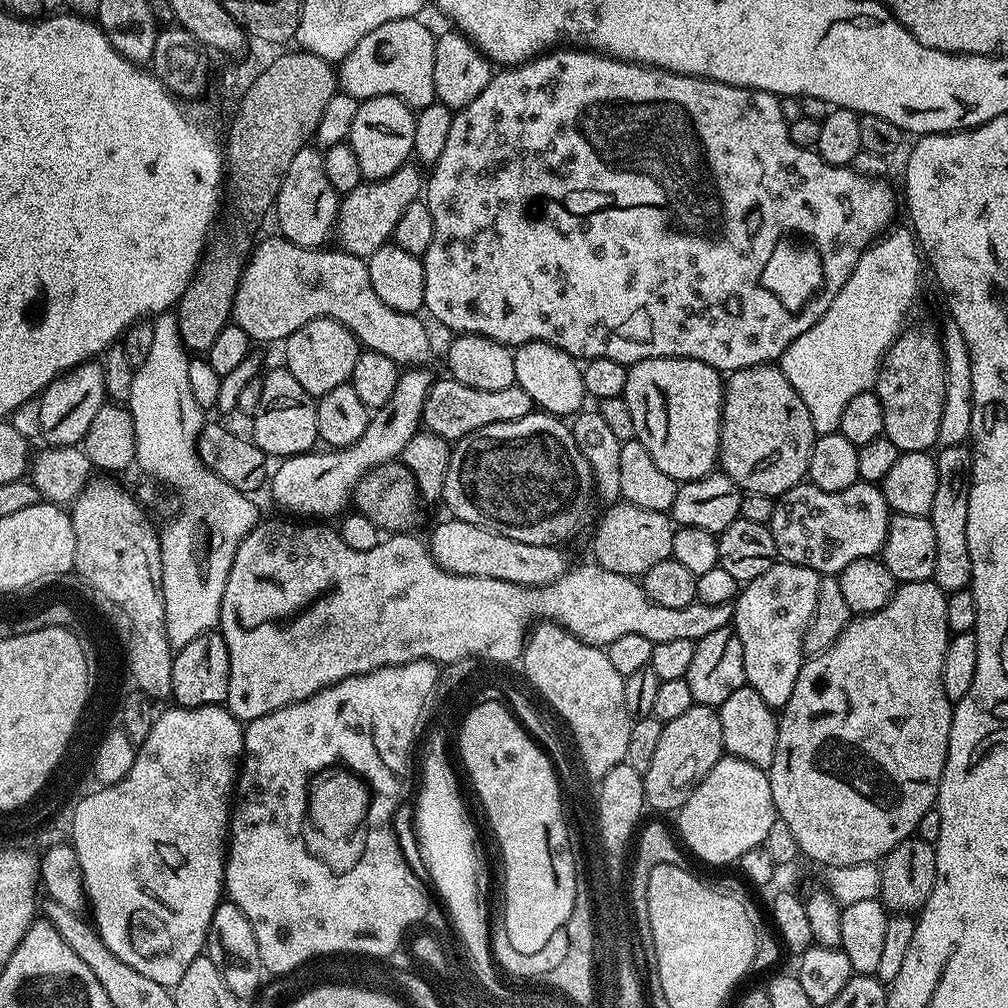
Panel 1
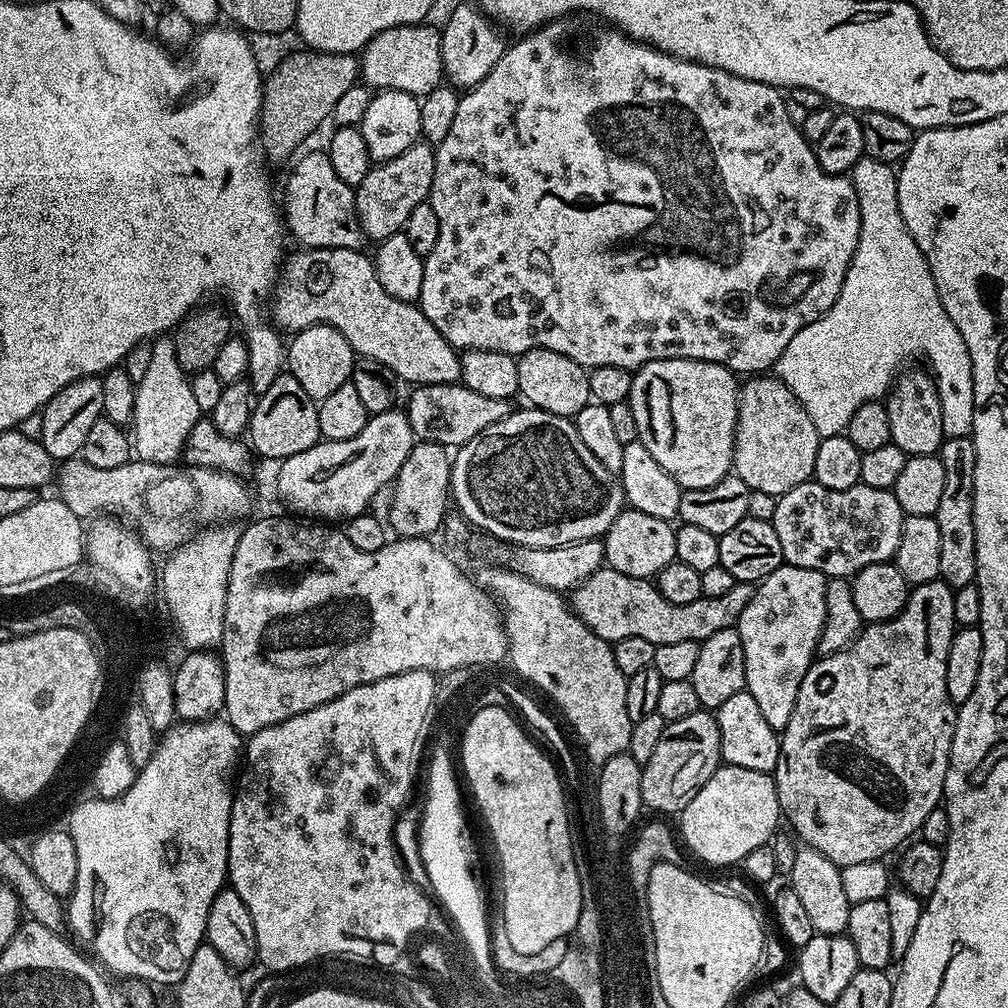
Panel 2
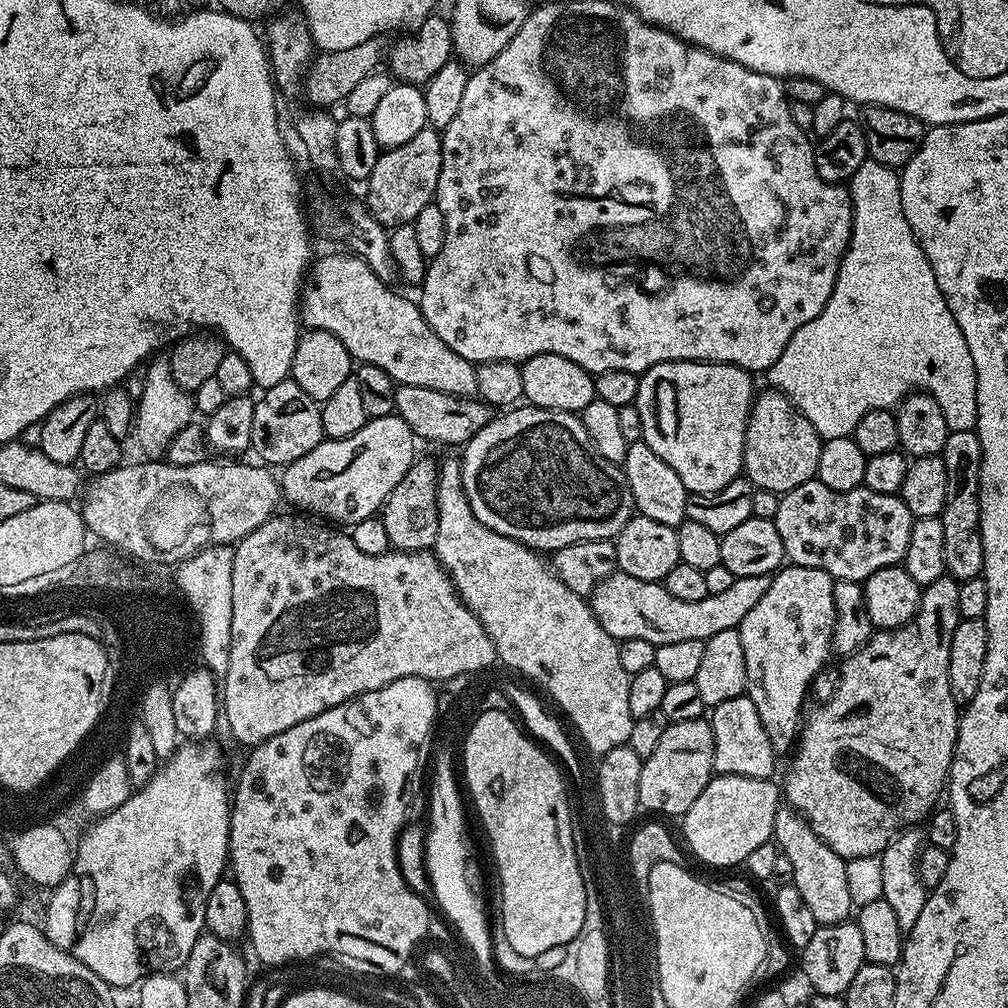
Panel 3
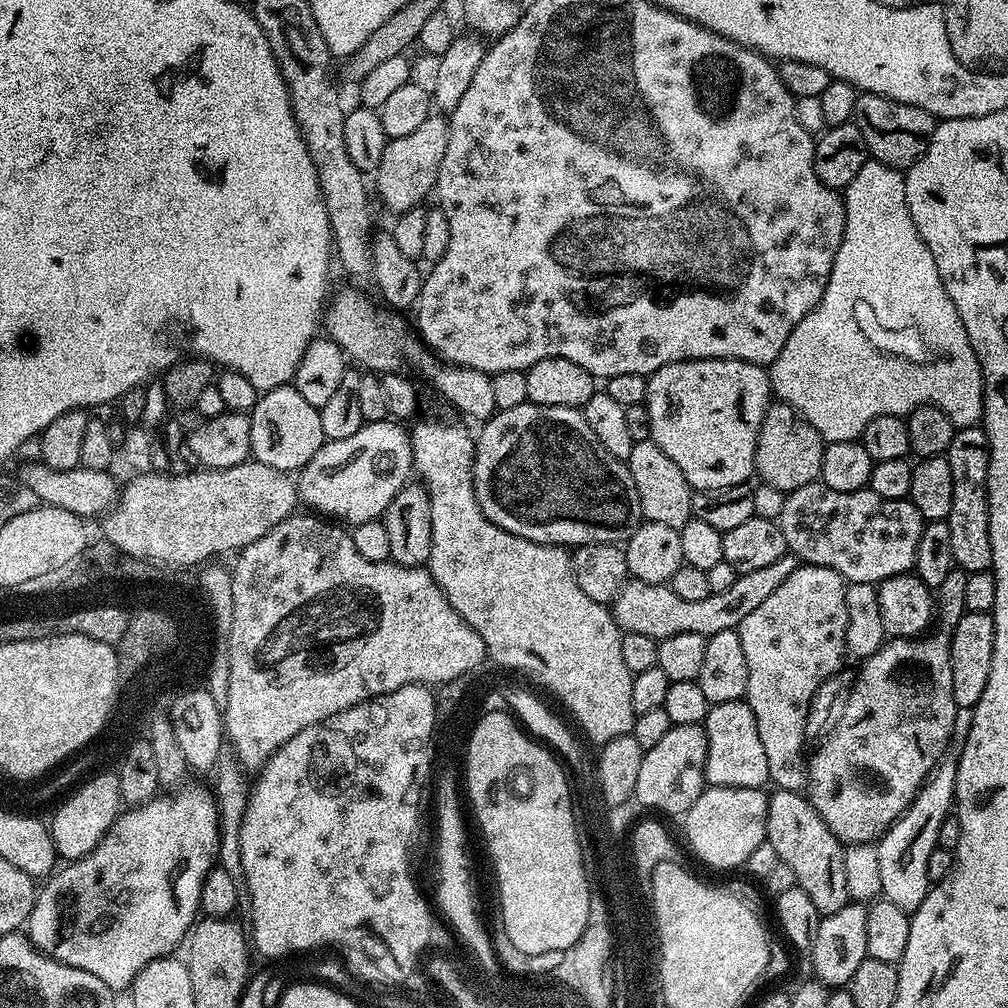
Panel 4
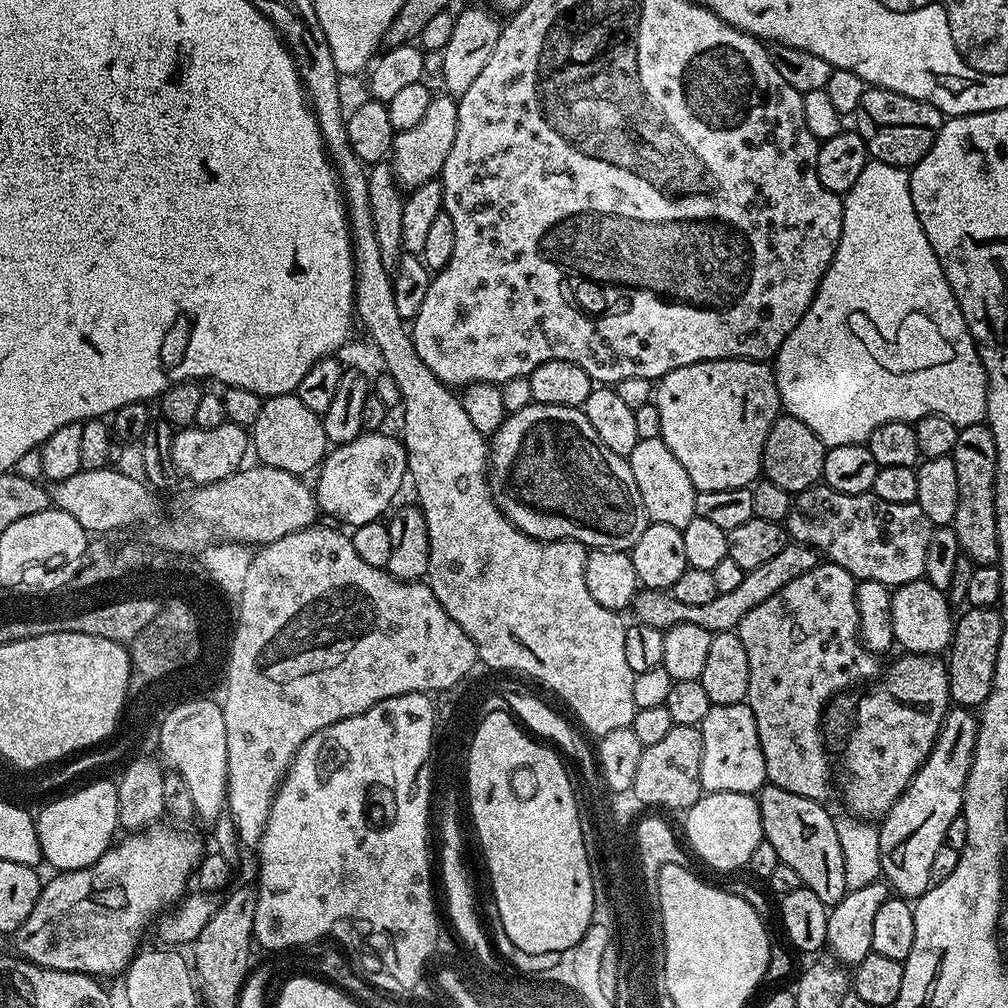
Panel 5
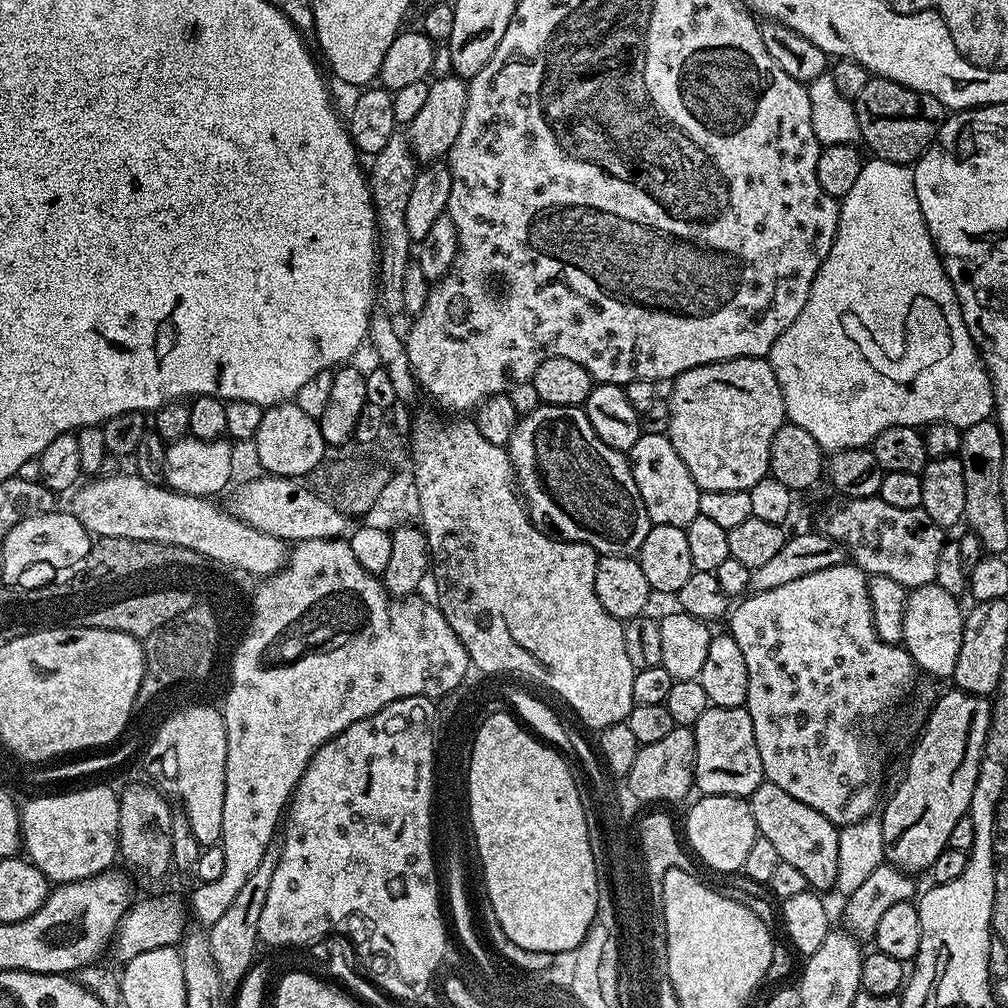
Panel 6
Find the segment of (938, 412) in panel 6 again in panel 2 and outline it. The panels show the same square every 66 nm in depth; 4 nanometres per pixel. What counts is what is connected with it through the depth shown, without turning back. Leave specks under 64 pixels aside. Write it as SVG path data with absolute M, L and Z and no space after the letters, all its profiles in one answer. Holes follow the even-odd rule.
M866 155L853 166L850 179L860 207L860 237L854 258L846 270L846 278L834 306L830 306L822 318L810 322L810 326L802 326L802 330L790 338L790 346L782 350L774 369L790 394L798 398L802 410L810 414L810 422L814 422L814 430L821 438L841 435L847 429L850 418L854 418L854 410L858 410L858 406L885 395L884 371L888 364L900 364L915 356L921 356L929 364L930 375L936 382L945 437L972 435L974 370L970 350L966 350L966 342L962 342L958 326L950 322L950 314L946 314L946 306L942 306L942 298L938 298L930 266L922 250L918 250L918 242L914 242L914 238L910 238L910 230L906 230L906 222L898 210L896 174L897 169L893 165Z

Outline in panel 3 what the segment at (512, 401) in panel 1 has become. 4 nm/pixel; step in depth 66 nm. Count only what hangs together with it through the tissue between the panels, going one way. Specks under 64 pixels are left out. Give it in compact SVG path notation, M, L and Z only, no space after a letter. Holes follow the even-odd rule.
M399 385L396 389L396 410L403 422L410 426L417 441L429 440L436 444L467 444L482 426L492 421L494 412L484 400L469 398L467 396L455 396L454 394L442 394L442 390L426 390L426 386Z

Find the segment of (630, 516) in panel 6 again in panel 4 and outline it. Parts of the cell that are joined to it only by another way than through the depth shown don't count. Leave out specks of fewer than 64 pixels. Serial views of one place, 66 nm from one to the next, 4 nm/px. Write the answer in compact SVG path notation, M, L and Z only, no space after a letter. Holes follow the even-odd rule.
M527 402L514 406L513 409L502 409L496 415L483 421L484 428L475 437L476 457L472 460L472 477L474 478L474 490L478 498L478 506L490 522L502 526L510 534L518 534L527 540L533 540L539 544L555 544L557 546L579 546L581 544L619 544L623 545L638 530L642 523L640 514L640 499L638 490L634 486L634 478L630 478L630 470L627 463L602 446L598 438L594 438L594 430L586 426L586 418L579 408L563 408L562 406L542 406L541 404L529 404Z

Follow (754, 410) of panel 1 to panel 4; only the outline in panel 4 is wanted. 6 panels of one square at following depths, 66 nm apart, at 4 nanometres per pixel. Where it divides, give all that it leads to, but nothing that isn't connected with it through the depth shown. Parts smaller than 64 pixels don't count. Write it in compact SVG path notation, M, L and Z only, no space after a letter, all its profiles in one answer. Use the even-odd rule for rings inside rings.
M776 402L769 407L756 443L755 475L763 483L782 490L785 494L798 490L798 486L814 484L820 480L822 454L826 441L805 420L800 419L796 409L783 402Z

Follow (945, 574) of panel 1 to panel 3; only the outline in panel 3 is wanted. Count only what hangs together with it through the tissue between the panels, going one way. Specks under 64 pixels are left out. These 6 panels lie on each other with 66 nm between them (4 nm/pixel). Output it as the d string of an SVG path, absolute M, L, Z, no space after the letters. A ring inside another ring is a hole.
M975 430L949 432L943 453L946 462L946 506L940 511L942 522L942 554L946 557L945 573L958 581L969 580L984 571L982 558L982 534L980 533L980 467L982 466L982 442Z

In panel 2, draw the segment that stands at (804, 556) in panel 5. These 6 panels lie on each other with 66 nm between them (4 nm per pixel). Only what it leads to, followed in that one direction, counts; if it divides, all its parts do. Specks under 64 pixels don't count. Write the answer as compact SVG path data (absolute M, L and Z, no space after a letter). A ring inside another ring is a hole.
M605 566L575 588L570 596L570 607L598 638L609 642L622 638L646 638L646 642L655 645L701 641L710 638L710 634L718 634L718 630L736 625L742 610L746 610L746 602L750 602L752 590L753 585L737 582L730 586L727 594L718 594L718 598L699 596L694 602L678 606L678 602L662 598L651 579L630 578L630 574L618 574L618 570Z

